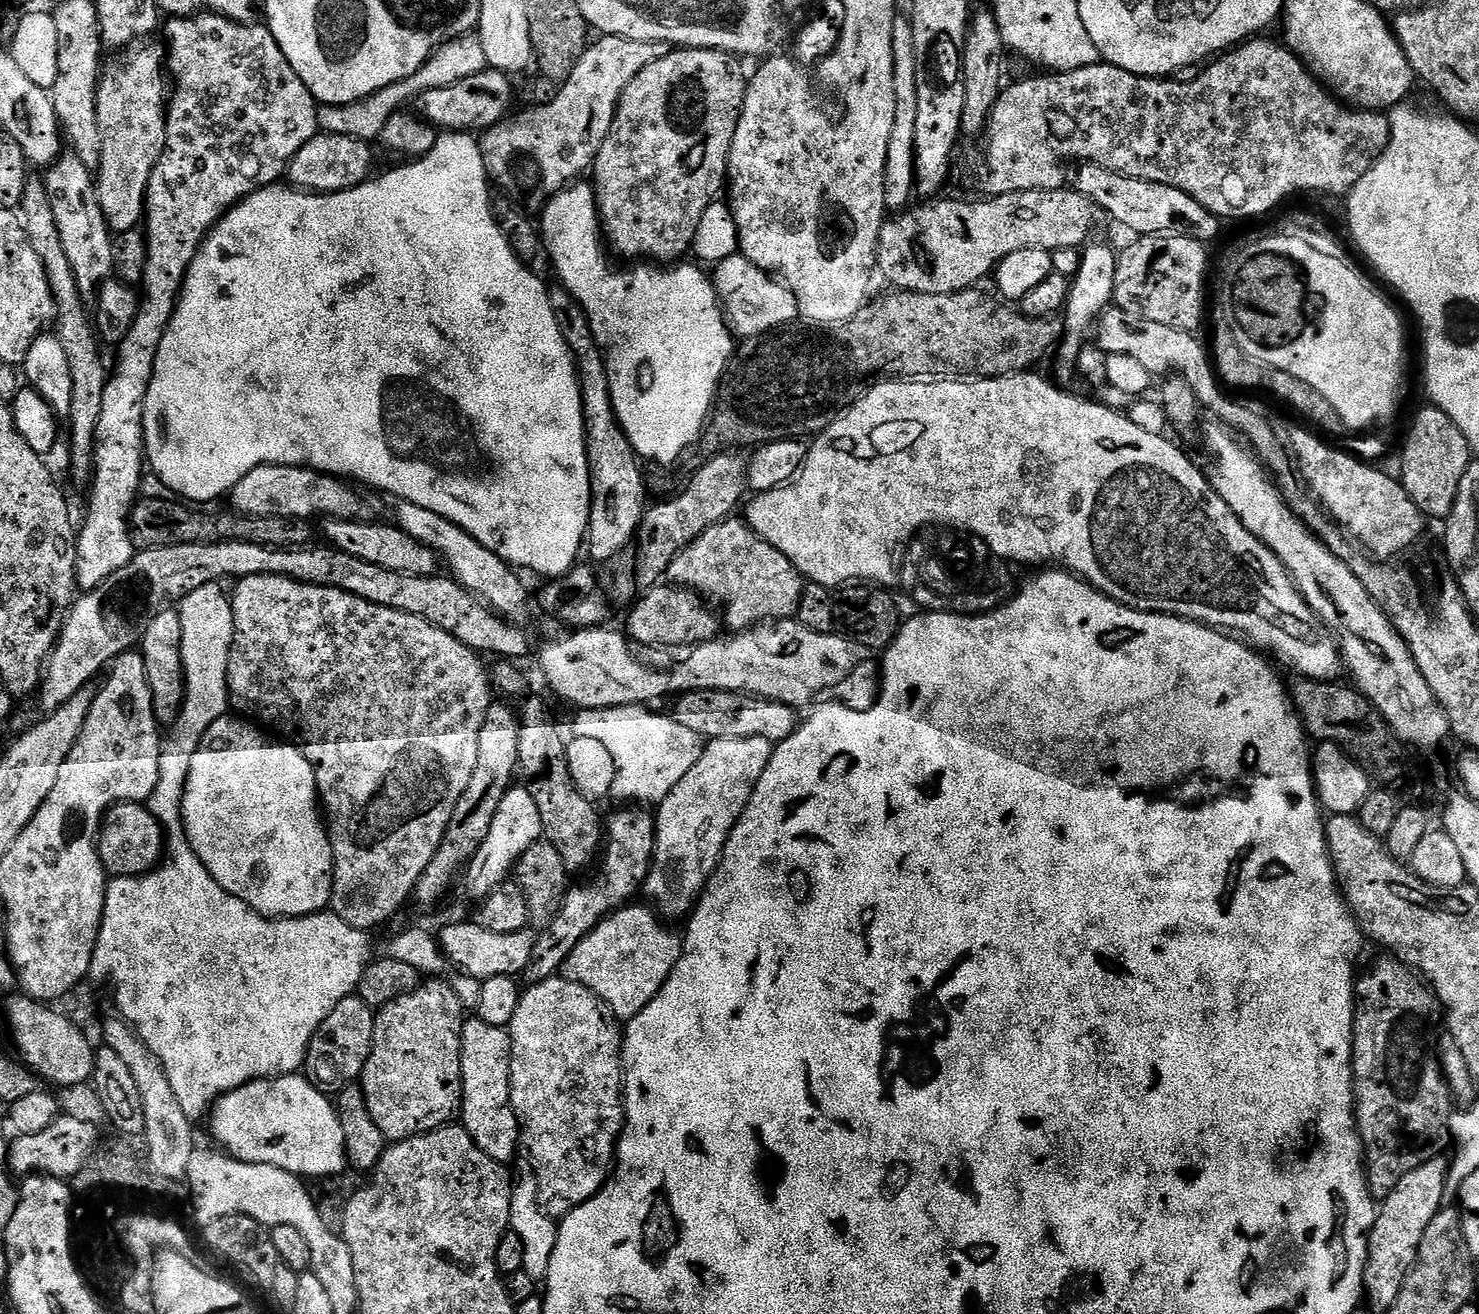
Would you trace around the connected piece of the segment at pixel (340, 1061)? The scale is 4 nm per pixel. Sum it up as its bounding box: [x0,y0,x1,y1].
[306,994,378,1089]

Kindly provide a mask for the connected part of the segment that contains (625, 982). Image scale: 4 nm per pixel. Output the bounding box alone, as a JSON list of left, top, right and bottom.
[566,902,684,1022]

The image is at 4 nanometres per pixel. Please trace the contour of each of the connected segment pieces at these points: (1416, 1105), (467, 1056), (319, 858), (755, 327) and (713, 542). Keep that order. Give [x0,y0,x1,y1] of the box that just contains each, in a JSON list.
[[1352,956,1454,1198],[462,1018,522,1165],[180,714,336,918],[714,254,797,337],[667,519,805,630]]

